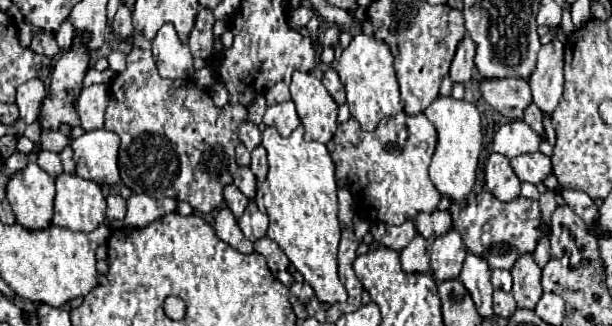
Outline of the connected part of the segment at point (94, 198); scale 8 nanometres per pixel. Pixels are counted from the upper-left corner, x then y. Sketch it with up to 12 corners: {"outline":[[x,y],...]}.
{"outline":[[63,172],[51,224],[91,232],[105,220],[97,182]]}

